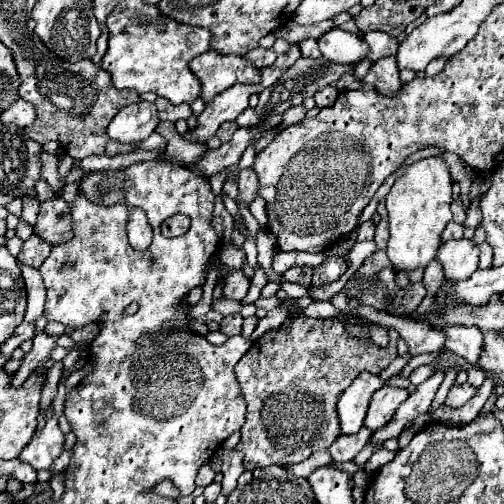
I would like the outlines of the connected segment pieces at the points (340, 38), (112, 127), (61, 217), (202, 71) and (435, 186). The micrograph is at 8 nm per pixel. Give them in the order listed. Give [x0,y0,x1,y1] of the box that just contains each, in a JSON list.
[[318,28,368,64],[108,102,158,142],[34,196,74,246],[190,50,260,104],[386,158,452,274]]

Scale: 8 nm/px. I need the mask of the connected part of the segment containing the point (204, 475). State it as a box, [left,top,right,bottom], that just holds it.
[195,464,216,486]

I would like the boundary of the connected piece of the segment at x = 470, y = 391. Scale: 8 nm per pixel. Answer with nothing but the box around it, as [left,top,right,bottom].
[446,382,476,408]

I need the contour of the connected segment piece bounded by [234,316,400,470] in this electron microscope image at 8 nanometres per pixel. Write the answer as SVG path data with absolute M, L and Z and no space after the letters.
M288 316L288 320L278 330L270 330L260 340L256 340L234 368L242 398L246 402L246 422L240 430L242 438L236 446L236 450L244 454L244 468L254 470L268 468L272 464L294 464L310 458L318 450L330 448L330 444L340 436L340 424L336 420L336 396L340 396L340 392L348 388L348 384L352 384L352 380L360 372L366 370L378 374L398 356L396 342L400 336L392 328L388 330L388 336L390 342L386 348L382 348L368 338L352 336L336 318L320 320L306 316Z

